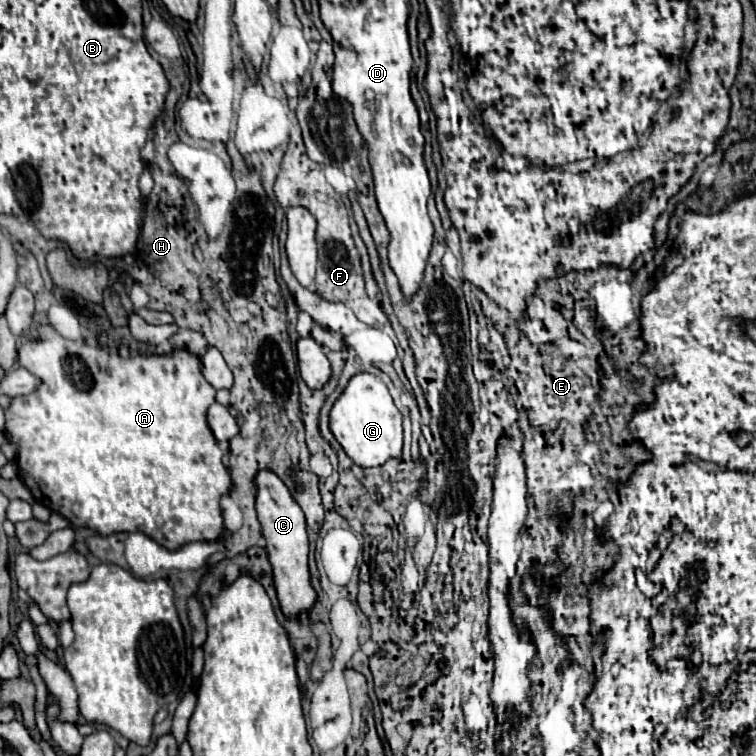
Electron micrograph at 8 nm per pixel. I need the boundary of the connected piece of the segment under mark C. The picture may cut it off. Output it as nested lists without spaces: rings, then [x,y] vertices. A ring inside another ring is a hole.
[[[261,469],[255,475],[255,507],[261,523],[263,537],[267,541],[265,549],[269,555],[269,563],[273,567],[273,581],[277,589],[277,597],[281,603],[281,609],[287,617],[297,617],[301,611],[309,611],[315,603],[315,589],[309,581],[309,567],[307,567],[307,529],[305,529],[305,515],[297,501],[291,497],[287,485],[273,473],[271,469]]]

